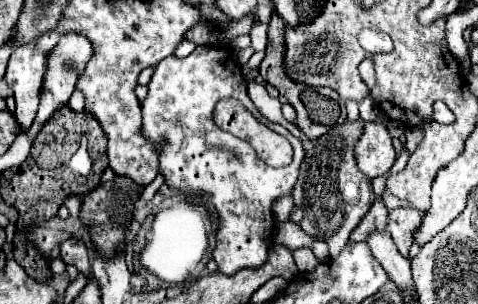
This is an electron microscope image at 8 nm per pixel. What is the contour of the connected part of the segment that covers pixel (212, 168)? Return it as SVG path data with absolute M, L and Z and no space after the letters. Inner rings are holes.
M196 46L196 50L188 58L168 56L156 68L148 84L148 96L142 100L142 136L156 146L158 152L158 168L164 176L164 182L178 192L192 192L198 198L204 198L208 206L212 206L218 214L218 230L216 230L216 248L212 252L214 262L218 264L218 272L230 276L242 268L256 268L262 266L268 258L268 246L272 244L274 232L274 218L272 218L272 204L280 196L288 196L300 170L300 162L304 158L302 144L292 132L288 132L282 124L268 122L256 106L250 102L246 94L246 82L242 80L240 68L232 58L232 50L224 46ZM220 98L238 98L262 124L270 130L278 130L284 138L290 140L294 148L294 160L284 168L270 168L258 156L256 150L248 146L248 142L218 130L212 122L212 110Z

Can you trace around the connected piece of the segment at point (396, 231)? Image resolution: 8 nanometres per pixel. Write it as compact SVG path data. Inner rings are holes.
M394 208L388 212L388 232L392 234L400 254L408 258L412 246L412 234L420 226L422 214L416 208Z

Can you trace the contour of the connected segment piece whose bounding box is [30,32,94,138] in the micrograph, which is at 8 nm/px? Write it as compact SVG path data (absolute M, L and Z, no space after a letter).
M68 32L68 34L62 34L58 44L50 50L48 58L46 58L46 72L44 72L44 80L42 80L42 92L40 92L40 106L38 106L38 114L36 114L36 120L34 124L30 126L30 138L36 138L36 134L41 130L42 124L54 114L54 110L62 108L68 98L72 96L74 88L76 88L76 82L78 82L78 76L84 72L88 60L92 58L94 50L92 50L92 42L82 36L82 34L74 34L74 32Z

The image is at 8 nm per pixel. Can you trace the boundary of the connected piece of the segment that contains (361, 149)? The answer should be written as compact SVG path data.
M376 118L364 124L364 134L356 142L356 164L368 178L386 176L394 166L396 150L386 128L386 118Z

